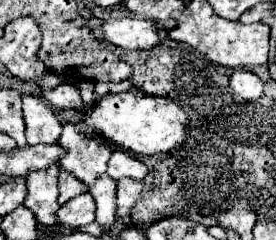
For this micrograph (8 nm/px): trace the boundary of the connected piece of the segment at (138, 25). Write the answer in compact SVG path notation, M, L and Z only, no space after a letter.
M136 17L108 19L102 23L102 31L104 31L106 41L124 49L150 51L160 45L158 27L150 19L136 19Z

